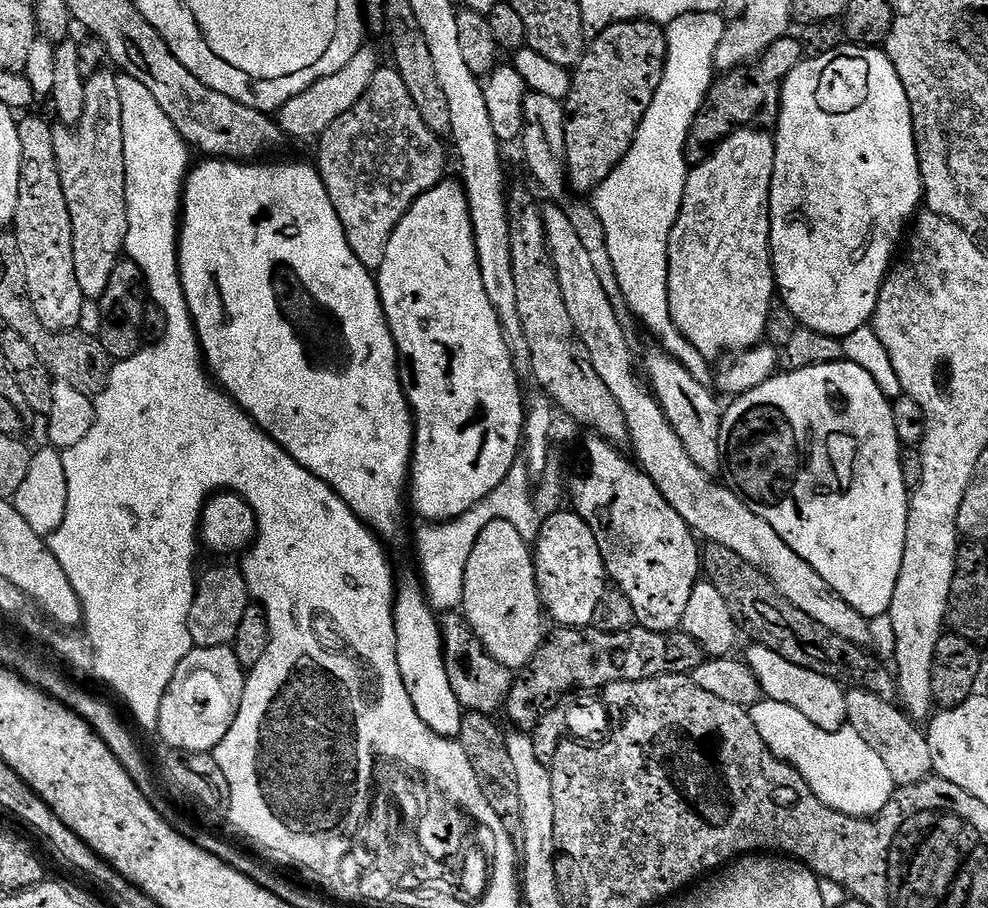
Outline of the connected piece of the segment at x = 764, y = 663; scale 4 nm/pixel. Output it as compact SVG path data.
M758 643L751 645L746 663L754 670L754 678L758 678L760 691L774 702L786 702L786 706L794 706L814 726L827 732L837 732L848 723L846 714L846 698L848 692L844 685L834 682L834 678L826 678L826 674L814 674L814 670L806 670L802 666L794 666L794 662L786 662L782 654L774 654L766 646Z

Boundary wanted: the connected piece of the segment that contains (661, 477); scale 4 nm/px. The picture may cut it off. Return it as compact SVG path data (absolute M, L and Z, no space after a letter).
M548 202L542 208L544 214L544 233L548 239L548 253L558 274L558 282L562 286L562 298L566 302L566 310L570 310L570 318L574 321L574 330L578 330L578 338L582 338L582 346L590 350L590 366L602 378L602 382L614 394L614 402L622 406L622 414L626 414L630 448L636 451L634 460L639 467L658 486L662 498L678 510L678 514L688 523L697 537L707 543L726 546L726 550L734 550L750 566L762 570L770 582L786 598L786 602L794 602L798 610L803 610L814 622L826 626L833 634L846 638L846 642L868 646L872 644L869 617L858 614L850 602L846 602L830 586L826 586L822 574L810 566L782 538L770 522L758 518L746 502L732 491L731 487L715 484L709 473L698 470L694 466L690 454L686 454L686 446L682 446L682 438L674 432L674 426L666 418L662 406L647 387L640 385L636 377L638 360L632 357L632 346L622 330L622 322L618 322L618 314L606 298L606 290L602 290L602 282L588 255L586 246L574 231L570 218L566 218L563 208L555 202Z

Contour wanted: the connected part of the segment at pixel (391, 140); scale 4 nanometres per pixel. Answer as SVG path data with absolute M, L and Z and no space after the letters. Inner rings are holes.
M382 66L374 74L374 82L370 82L370 90L366 90L366 94L362 94L362 98L358 98L358 102L354 102L354 106L350 106L350 110L346 110L346 114L342 114L342 118L330 122L328 129L318 138L319 144L318 171L326 186L326 194L330 194L330 202L334 202L334 210L338 210L338 222L342 222L342 230L346 230L346 242L350 246L350 250L354 250L354 258L358 258L358 262L362 262L362 266L366 266L373 274L379 273L382 262L386 258L386 246L390 246L390 234L394 234L398 222L402 222L402 218L408 213L410 206L414 206L414 202L418 198L422 198L422 194L426 194L435 184L445 179L444 167L448 164L448 156L444 153L445 141L427 128L426 122L422 120L421 114L415 108L414 99L410 96L395 67Z

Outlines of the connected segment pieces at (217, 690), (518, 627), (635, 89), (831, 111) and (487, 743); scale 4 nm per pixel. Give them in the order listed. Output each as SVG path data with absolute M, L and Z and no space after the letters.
M230 646L193 647L182 658L158 714L156 728L168 748L211 753L226 737L238 716L246 679L246 669L240 665Z
M495 520L486 526L486 530L482 530L482 534L478 534L478 542L474 542L474 550L470 550L470 558L466 561L462 615L468 620L485 650L507 668L525 668L530 658L534 658L538 646L542 646L546 635L546 613L538 594L534 552L529 541L524 540L515 526L510 526L510 522Z
M623 20L617 24L610 25L606 30L602 30L597 36L591 37L590 43L584 49L584 57L580 60L579 64L576 65L574 71L572 72L572 85L568 91L567 100L563 101L564 105L564 129L566 130L566 158L568 159L568 182L571 191L576 194L584 194L580 192L592 192L595 188L599 189L606 182L606 178L610 178L610 174L614 171L620 163L626 158L626 154L631 152L632 143L636 140L636 135L638 134L638 126L642 122L642 118L646 118L646 110L650 110L650 102L654 102L654 94L658 90L658 86L662 82L664 77L664 64L666 63L666 56L668 54L668 34L667 31L661 25L654 24L650 20Z
M845 43L845 48L836 48L833 52L824 52L821 56L805 58L786 78L782 98L780 99L780 118L774 125L776 153L774 154L774 178L770 186L770 218L772 229L772 269L776 271L776 286L783 307L794 314L797 325L837 338L854 334L854 330L865 327L876 313L880 291L888 277L888 269L894 263L892 255L896 252L896 243L903 241L906 229L913 223L922 204L924 183L920 177L918 154L914 126L910 114L910 102L906 90L898 78L898 70L890 62L887 51L876 46L857 46Z
M464 712L458 739L462 750L466 750L466 758L470 758L470 766L474 766L474 774L478 778L478 786L482 786L482 794L486 794L486 802L500 813L506 831L516 834L520 831L522 810L522 798L518 798L518 777L514 775L510 750L506 750L505 729L500 729L494 721L492 716L481 712Z

